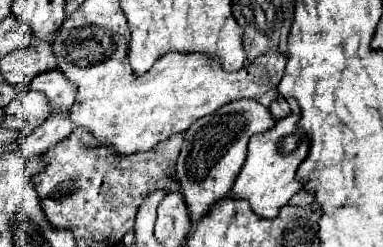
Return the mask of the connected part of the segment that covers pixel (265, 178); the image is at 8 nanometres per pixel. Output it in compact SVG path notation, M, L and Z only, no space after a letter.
M298 115L278 119L272 129L254 135L248 143L246 163L232 185L230 197L248 201L252 211L264 219L276 217L280 209L288 203L288 199L302 189L302 183L298 183L294 175L302 159L306 159L308 155L308 145L310 141L306 139L306 135L302 135L298 127Z

